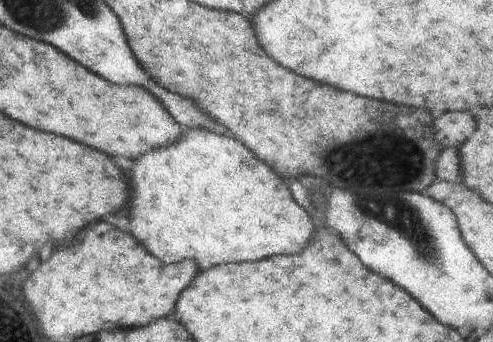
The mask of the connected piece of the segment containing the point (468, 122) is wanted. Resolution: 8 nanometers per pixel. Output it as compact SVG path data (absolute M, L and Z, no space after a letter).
M446 112L434 122L436 140L446 147L460 146L474 134L476 122L470 112Z

